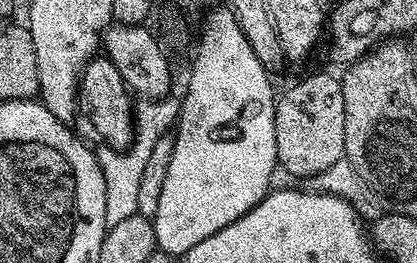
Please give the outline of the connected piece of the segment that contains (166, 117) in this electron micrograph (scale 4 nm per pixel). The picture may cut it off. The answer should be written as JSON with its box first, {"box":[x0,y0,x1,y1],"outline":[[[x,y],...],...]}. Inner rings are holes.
{"box":[94,96,181,227],"outline":[[[176,96],[167,98],[140,98],[134,106],[136,135],[127,150],[116,150],[103,144],[95,147],[94,153],[102,168],[102,180],[106,180],[106,224],[108,227],[134,216],[141,209],[140,189],[144,186],[144,173],[148,170],[148,161],[156,150],[156,145],[164,138],[164,133],[177,125],[180,117],[181,99]]]}

